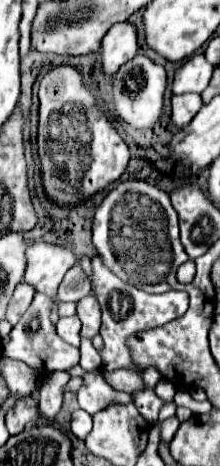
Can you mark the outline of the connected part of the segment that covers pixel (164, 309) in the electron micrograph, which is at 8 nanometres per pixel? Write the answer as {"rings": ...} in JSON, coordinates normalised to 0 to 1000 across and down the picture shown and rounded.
{"rings":[[[450,545],[423,549],[414,575],[423,575],[423,588],[414,588],[423,631],[432,631],[441,648],[459,652],[459,670],[468,670],[468,695],[459,695],[468,747],[450,751],[459,794],[514,798],[514,794],[541,794],[541,790],[577,790],[577,794],[641,803],[641,794],[623,794],[623,781],[586,764],[577,730],[632,708],[677,708],[677,704],[759,695],[759,691],[832,678],[850,657],[859,657],[859,635],[841,627],[805,627],[805,622],[750,627],[750,631],[677,631],[659,622],[623,622],[614,614],[550,605],[550,597],[514,592],[514,584],[459,562]]]}

